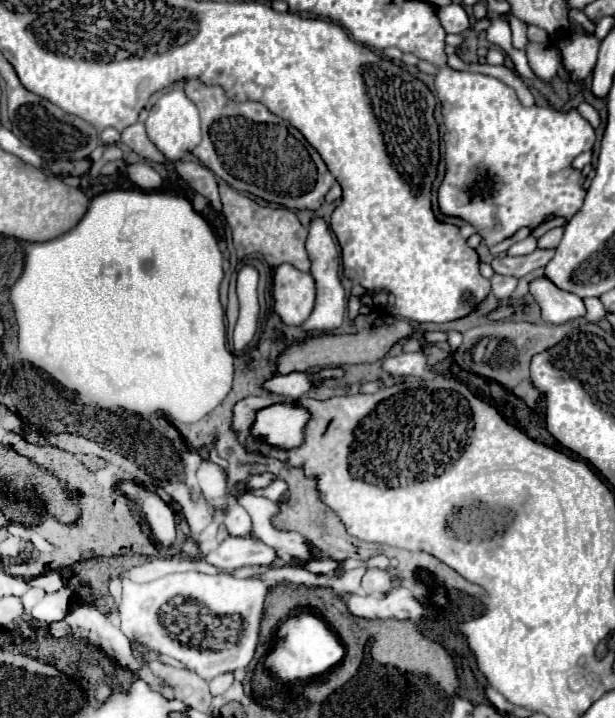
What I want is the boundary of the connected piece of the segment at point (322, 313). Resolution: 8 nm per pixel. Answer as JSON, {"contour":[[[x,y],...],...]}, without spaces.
{"contour":[[[321,218],[313,220],[311,226],[309,226],[307,252],[309,252],[309,258],[311,258],[311,276],[315,280],[317,298],[315,298],[315,308],[313,308],[311,316],[303,324],[303,330],[305,330],[305,334],[333,332],[335,328],[341,326],[341,322],[345,318],[345,290],[343,290],[340,277],[341,262],[337,242],[332,233],[329,232],[325,220],[321,220]]]}

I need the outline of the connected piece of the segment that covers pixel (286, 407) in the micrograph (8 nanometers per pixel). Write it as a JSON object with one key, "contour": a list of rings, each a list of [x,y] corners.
{"contour":[[[275,404],[257,412],[253,424],[253,436],[265,438],[271,446],[289,450],[303,442],[303,428],[309,420],[309,412],[291,404]]]}

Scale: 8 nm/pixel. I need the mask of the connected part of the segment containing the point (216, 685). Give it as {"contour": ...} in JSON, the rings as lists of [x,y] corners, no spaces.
{"contour":[[[221,674],[221,676],[217,676],[217,678],[209,684],[209,690],[211,690],[213,696],[219,696],[219,694],[223,694],[231,684],[233,684],[233,674]]]}

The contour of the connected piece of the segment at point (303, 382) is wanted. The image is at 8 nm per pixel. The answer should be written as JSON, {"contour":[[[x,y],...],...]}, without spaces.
{"contour":[[[331,368],[331,370],[321,370],[315,376],[309,376],[305,372],[293,372],[289,376],[273,376],[271,380],[267,380],[265,388],[275,392],[275,394],[287,396],[287,398],[299,398],[313,384],[319,384],[319,380],[325,376],[343,376],[343,372],[339,368]]]}

